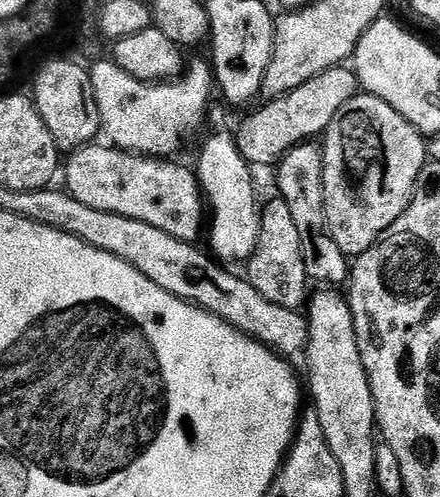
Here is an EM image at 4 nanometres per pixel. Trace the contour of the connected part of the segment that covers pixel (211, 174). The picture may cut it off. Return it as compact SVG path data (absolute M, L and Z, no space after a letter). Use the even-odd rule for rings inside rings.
M230 129L213 135L199 154L199 166L197 165L199 185L209 201L210 209L211 206L215 209L215 224L209 228L212 246L210 249L220 259L250 258L259 239L261 210L258 205L255 207L255 182L251 179L251 173L253 167L241 156L234 133Z

